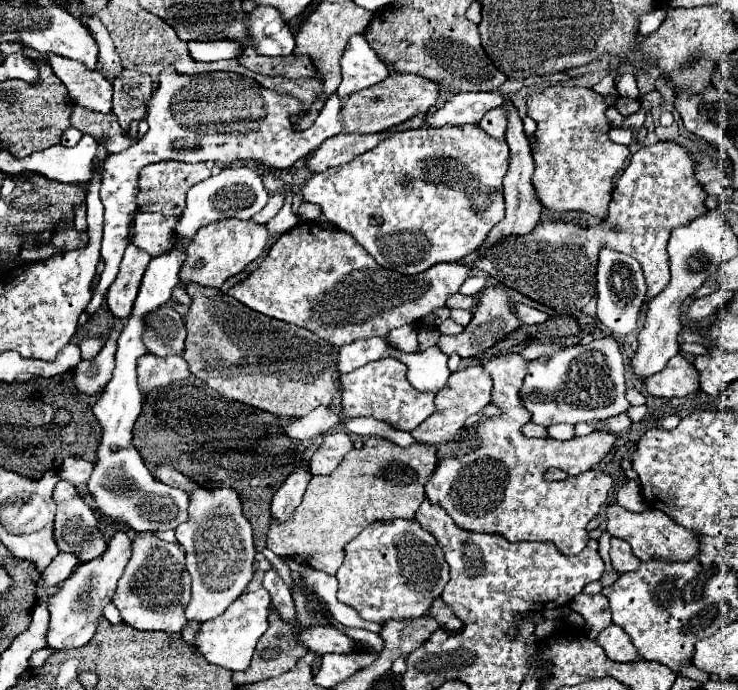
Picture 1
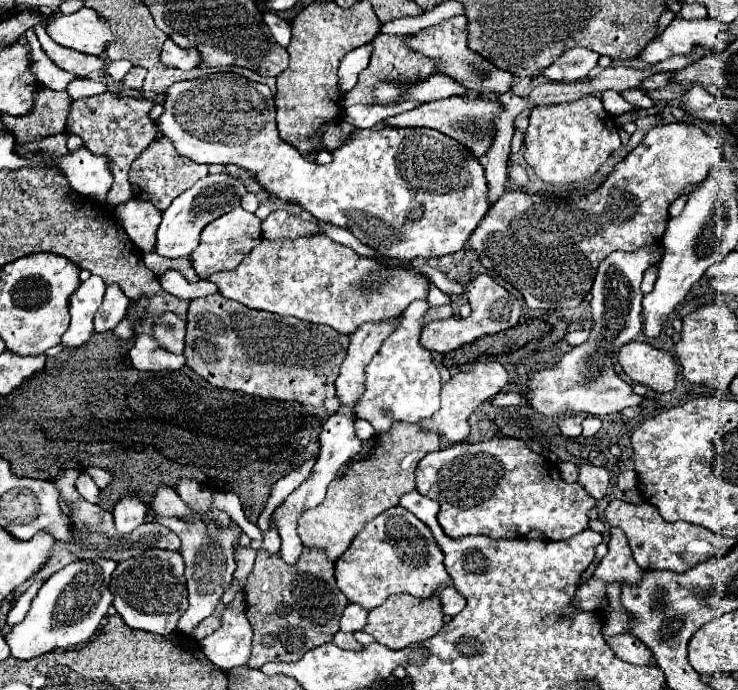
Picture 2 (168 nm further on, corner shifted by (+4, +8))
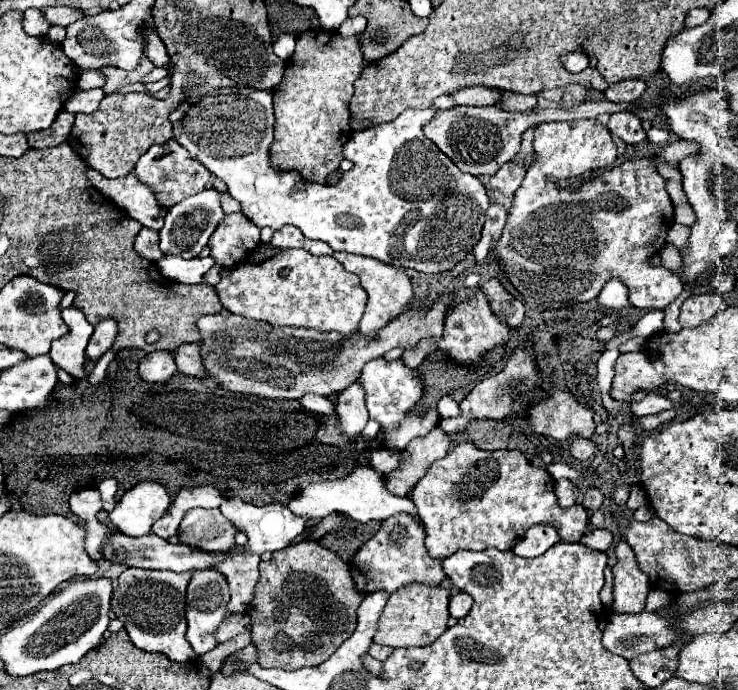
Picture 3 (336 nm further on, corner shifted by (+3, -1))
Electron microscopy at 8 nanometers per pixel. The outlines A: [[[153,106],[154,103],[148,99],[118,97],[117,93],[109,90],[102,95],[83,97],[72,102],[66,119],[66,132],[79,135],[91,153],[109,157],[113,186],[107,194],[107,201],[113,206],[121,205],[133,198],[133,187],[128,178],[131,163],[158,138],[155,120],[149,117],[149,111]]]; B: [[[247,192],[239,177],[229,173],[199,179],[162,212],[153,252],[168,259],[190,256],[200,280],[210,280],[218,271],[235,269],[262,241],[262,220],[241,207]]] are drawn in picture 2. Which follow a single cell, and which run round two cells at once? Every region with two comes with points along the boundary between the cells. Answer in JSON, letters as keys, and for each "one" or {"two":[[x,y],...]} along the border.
{"A":"one","B":{"two":[[240,206],[232,208],[211,220],[199,233],[198,245],[190,255]]}}

